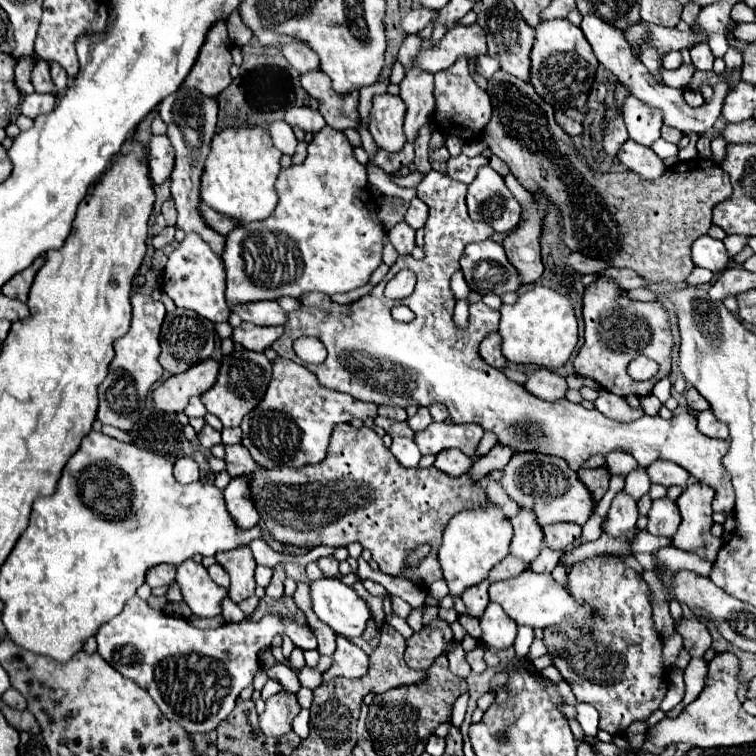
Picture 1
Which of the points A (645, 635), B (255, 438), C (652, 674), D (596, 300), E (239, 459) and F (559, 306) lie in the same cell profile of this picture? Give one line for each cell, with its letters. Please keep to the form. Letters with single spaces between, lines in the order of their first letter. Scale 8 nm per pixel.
A C
B
D
E
F

